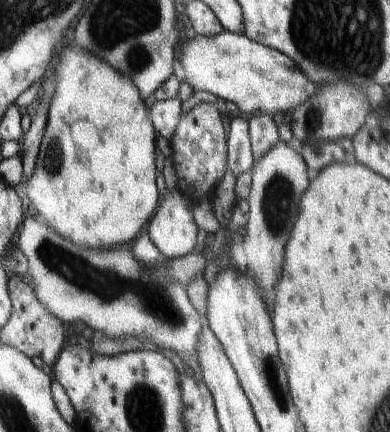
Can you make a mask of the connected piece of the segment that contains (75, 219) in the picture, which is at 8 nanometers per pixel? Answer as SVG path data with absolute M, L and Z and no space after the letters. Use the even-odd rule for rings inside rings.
M74 44L70 47L64 47L64 51L60 57L60 63L58 63L56 69L56 76L56 92L49 103L45 135L42 139L41 147L35 162L35 169L30 179L18 186L18 191L25 202L32 202L34 209L40 214L40 220L45 225L52 228L59 237L70 241L74 246L82 247L84 250L90 251L96 249L100 251L104 249L104 251L107 251L105 249L106 246L114 247L114 245L130 243L130 241L136 240L143 229L147 227L148 222L159 205L158 201L160 201L160 193L155 183L157 169L154 161L157 139L154 134L154 127L149 119L149 110L145 107L144 100L140 98L138 89L130 82L128 77L122 76L122 73L112 69L112 67L109 67L105 62L102 62L90 53L84 52ZM74 157L78 157L80 163L78 163L76 169L72 171Z

